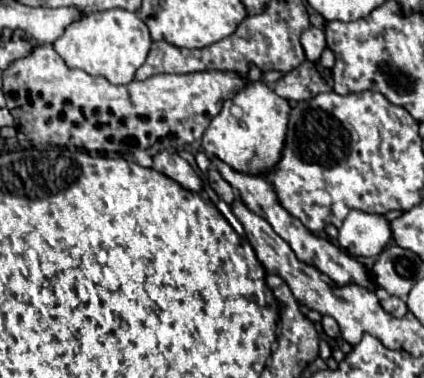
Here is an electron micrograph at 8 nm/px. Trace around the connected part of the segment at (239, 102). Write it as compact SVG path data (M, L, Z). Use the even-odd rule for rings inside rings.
M251 82L233 98L229 98L221 112L211 120L203 134L203 152L211 158L217 156L233 170L249 176L267 176L281 160L289 124L289 102L277 96L267 84ZM237 110L237 112L235 112Z

